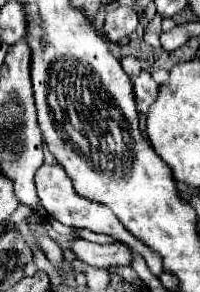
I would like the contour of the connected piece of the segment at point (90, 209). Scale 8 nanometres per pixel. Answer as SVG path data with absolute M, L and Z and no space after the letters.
M42 164L36 172L36 190L38 190L38 198L42 200L42 206L44 210L56 218L58 222L62 224L68 224L68 226L76 226L76 228L88 228L92 232L98 232L98 234L108 234L112 236L114 240L120 240L120 242L126 242L130 244L131 248L134 248L146 261L151 272L155 276L160 276L162 273L162 258L159 254L151 251L146 245L142 244L138 238L134 238L132 234L128 234L128 230L124 230L124 226L120 226L120 220L112 214L112 210L108 210L108 206L100 204L100 202L92 202L92 200L86 200L82 198L80 194L76 194L74 186L72 186L72 180L68 178L66 170L58 164Z

